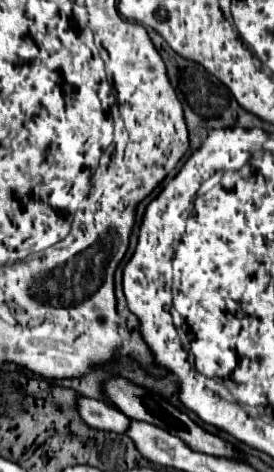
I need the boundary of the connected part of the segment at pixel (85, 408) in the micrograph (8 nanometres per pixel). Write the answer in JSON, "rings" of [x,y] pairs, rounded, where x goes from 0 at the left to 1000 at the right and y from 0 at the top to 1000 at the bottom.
{"rings":[[[285,843],[277,873],[307,898],[321,898],[328,907],[350,907],[350,911],[394,911],[394,915],[445,919],[467,903],[460,898],[467,886],[438,869],[387,860],[358,847],[336,847],[336,843]]]}

